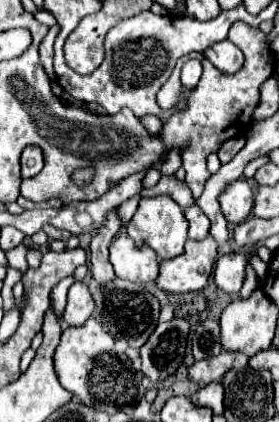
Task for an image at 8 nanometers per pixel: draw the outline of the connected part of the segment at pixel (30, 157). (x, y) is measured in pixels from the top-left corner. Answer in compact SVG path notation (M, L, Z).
M30 145L22 151L22 159L20 159L20 165L22 165L22 177L34 177L42 171L44 167L44 157L42 157L42 149L36 147L36 145Z

